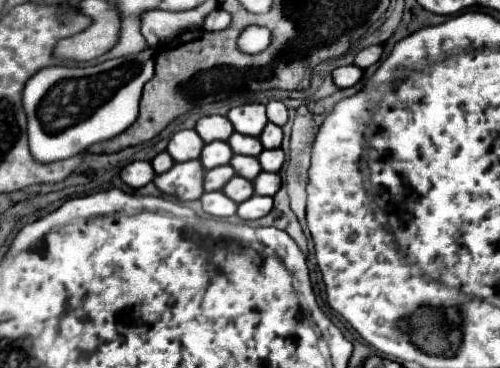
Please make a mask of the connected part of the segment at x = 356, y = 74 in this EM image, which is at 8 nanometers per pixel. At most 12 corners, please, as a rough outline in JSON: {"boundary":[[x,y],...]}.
{"boundary":[[356,65],[338,67],[332,77],[338,87],[352,87],[362,79]]}

